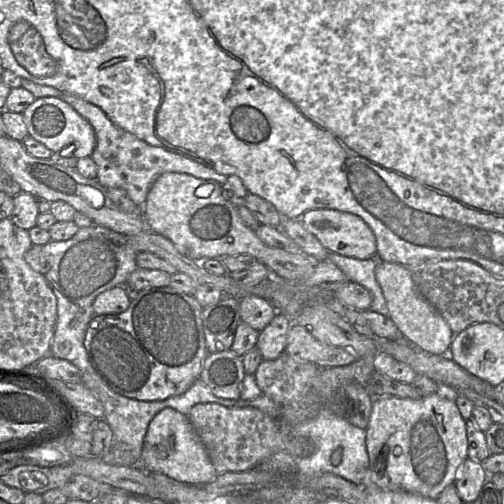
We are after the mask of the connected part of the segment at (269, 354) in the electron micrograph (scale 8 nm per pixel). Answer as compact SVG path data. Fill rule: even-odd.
M276 313L269 324L259 332L256 347L263 360L276 359L284 352L290 326L285 315Z

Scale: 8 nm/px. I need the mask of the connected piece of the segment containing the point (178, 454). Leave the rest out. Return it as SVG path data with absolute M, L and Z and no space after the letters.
M170 407L159 411L149 423L140 464L148 472L164 474L175 481L193 486L204 486L215 481L218 476L187 415Z

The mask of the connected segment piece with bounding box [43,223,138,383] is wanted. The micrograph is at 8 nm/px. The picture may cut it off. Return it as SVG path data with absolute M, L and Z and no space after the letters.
M95 223L89 227L79 228L77 233L68 240L50 240L43 245L43 249L51 256L51 268L44 276L57 299L57 322L49 355L69 361L78 367L82 374L87 374L92 377L92 380L100 380L104 383L93 369L84 346L85 333L94 316L92 305L95 298L102 292L127 284L129 275L138 268L136 264L137 251L129 245L129 238L126 235Z

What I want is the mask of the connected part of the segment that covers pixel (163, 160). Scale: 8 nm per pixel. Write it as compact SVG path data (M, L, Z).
M60 93L58 97L75 109L94 129L96 145L91 158L97 166L98 182L105 188L125 190L140 209L146 201L151 185L164 173L185 173L197 178L216 181L220 185L225 183L227 176L212 168L162 147L152 146L121 129L98 106L68 93Z

